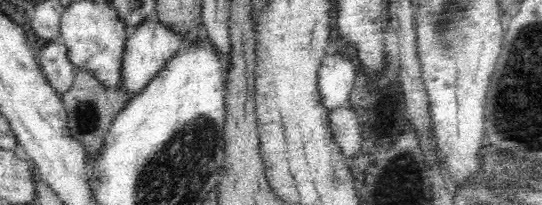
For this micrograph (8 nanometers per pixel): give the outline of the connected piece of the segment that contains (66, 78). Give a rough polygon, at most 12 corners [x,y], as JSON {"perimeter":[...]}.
{"perimeter":[[64,43],[41,47],[40,66],[61,95],[76,78],[76,64]]}

